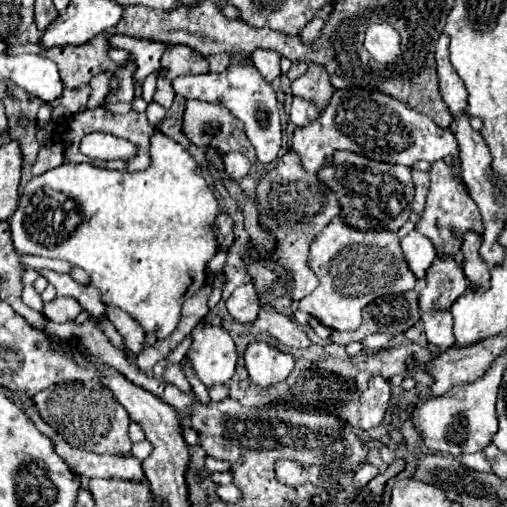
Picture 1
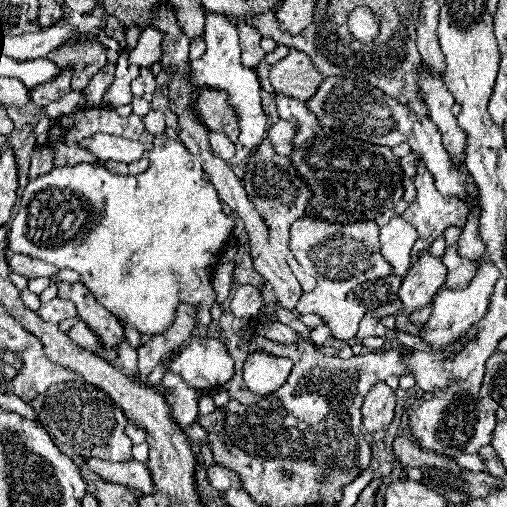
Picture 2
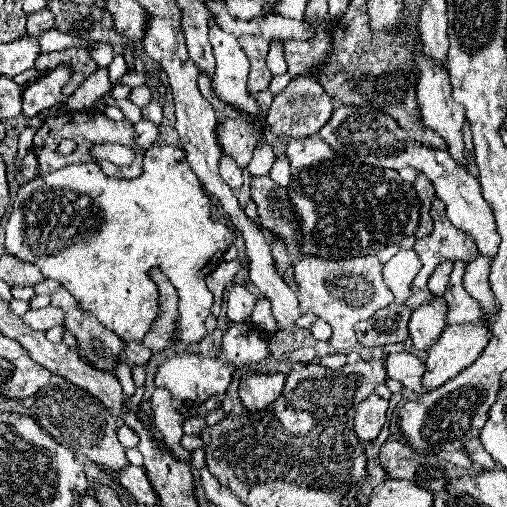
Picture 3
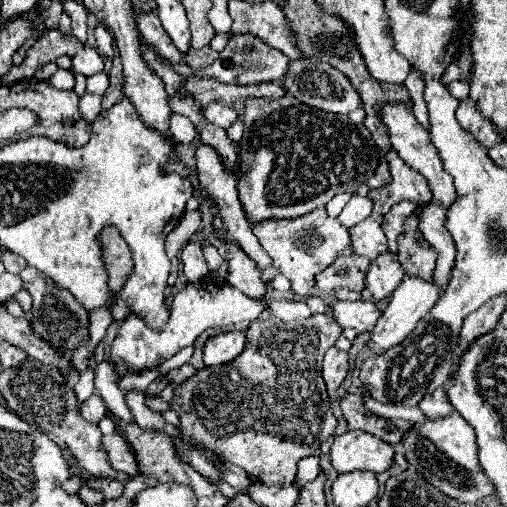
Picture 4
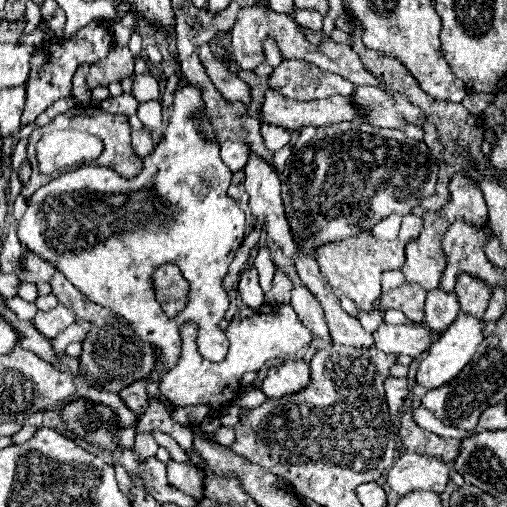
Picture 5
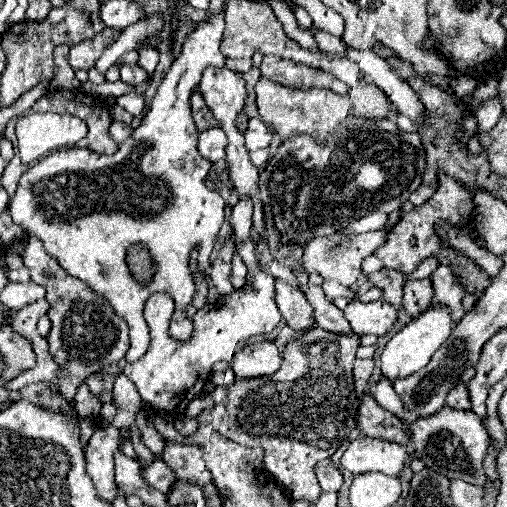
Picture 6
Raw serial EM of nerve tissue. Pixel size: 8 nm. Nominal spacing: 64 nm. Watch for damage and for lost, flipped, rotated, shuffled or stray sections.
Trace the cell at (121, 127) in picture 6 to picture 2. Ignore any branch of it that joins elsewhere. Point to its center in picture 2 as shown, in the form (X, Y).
(155, 122)

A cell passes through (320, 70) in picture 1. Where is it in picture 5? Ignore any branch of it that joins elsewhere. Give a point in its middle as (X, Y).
(299, 81)

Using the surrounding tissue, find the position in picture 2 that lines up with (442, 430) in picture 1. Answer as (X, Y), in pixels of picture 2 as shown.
(441, 431)

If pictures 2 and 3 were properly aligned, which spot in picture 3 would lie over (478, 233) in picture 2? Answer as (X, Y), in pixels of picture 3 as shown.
(487, 263)

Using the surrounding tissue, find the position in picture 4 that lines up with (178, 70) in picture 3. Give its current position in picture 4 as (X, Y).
(124, 34)

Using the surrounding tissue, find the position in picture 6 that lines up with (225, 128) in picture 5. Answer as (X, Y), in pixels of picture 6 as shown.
(209, 117)

